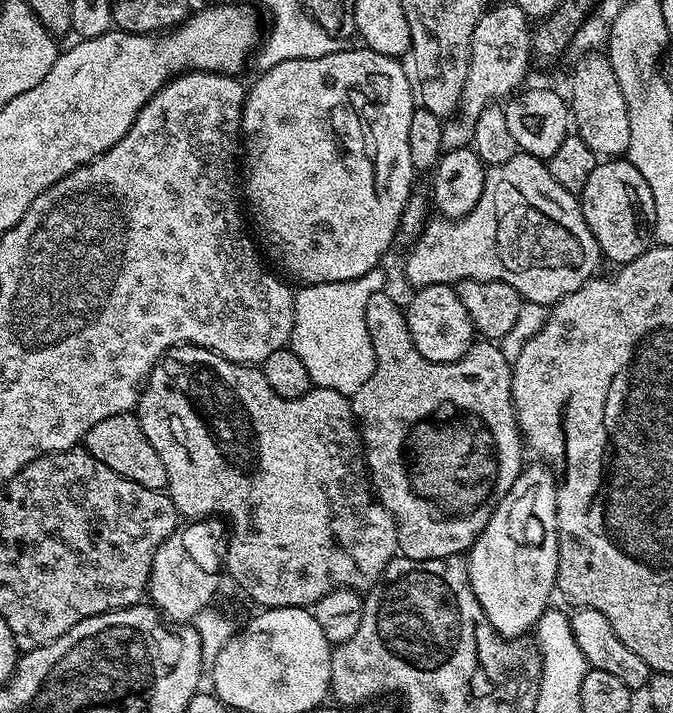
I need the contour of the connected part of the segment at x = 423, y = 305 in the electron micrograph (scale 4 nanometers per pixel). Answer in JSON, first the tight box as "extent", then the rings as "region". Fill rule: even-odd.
{"extent":[406,284,474,364],"region":[[[435,284],[415,289],[414,295],[416,297],[409,302],[408,308],[406,304],[406,315],[408,333],[412,335],[418,354],[439,364],[449,364],[466,355],[474,343],[474,329],[455,287],[451,284]]]}

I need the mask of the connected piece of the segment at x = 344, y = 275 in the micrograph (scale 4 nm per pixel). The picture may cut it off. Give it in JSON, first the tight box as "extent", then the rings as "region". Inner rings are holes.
{"extent":[240,46,414,284],"region":[[[357,46],[357,48],[345,47],[334,54],[326,54],[322,58],[302,58],[301,60],[291,60],[290,62],[282,62],[273,68],[263,69],[259,73],[260,77],[253,82],[252,88],[247,89],[244,98],[244,109],[242,110],[242,122],[240,123],[240,131],[242,133],[242,192],[246,197],[246,204],[252,207],[252,216],[250,212],[250,220],[256,223],[256,228],[272,243],[272,248],[276,251],[278,259],[284,263],[284,268],[292,276],[297,276],[300,282],[304,284],[333,284],[334,282],[346,282],[354,278],[362,278],[362,274],[366,274],[370,270],[374,270],[381,263],[380,259],[384,256],[384,251],[392,244],[392,239],[397,239],[400,231],[400,215],[404,212],[404,207],[408,204],[408,197],[413,195],[412,176],[414,177],[414,169],[410,162],[410,118],[414,111],[414,80],[410,75],[409,69],[400,65],[401,61],[395,56],[383,56],[374,50]]]}

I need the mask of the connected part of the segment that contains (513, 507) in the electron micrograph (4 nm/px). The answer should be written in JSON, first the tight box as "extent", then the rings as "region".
{"extent":[466,463,558,638],"region":[[[543,463],[525,467],[520,477],[510,486],[502,502],[494,510],[490,522],[482,530],[479,538],[472,543],[466,553],[470,586],[494,630],[505,638],[515,638],[531,633],[538,618],[550,607],[548,600],[554,596],[556,571],[558,570],[558,514],[556,513],[556,486],[558,480]]]}

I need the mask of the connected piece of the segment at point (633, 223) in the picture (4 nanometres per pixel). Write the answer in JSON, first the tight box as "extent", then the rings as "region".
{"extent":[578,159,655,266],"region":[[[601,159],[587,179],[585,188],[578,193],[578,199],[586,226],[590,226],[590,234],[594,234],[605,261],[613,260],[613,265],[623,266],[644,253],[646,241],[640,228],[655,229],[654,194],[650,194],[646,178],[638,174],[628,159]]]}

